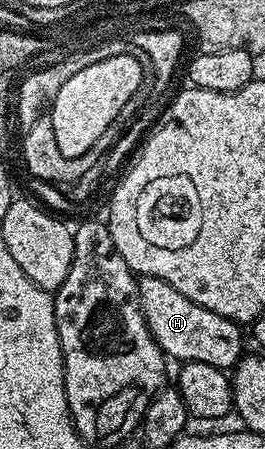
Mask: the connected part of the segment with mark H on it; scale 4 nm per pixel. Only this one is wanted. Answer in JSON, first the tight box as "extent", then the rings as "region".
{"extent":[138,276,245,370],"region":[[[140,276],[138,280],[140,308],[148,323],[148,329],[156,345],[164,351],[165,357],[176,359],[176,362],[206,362],[215,368],[231,370],[240,361],[245,351],[244,340],[240,337],[241,325],[230,318],[222,318],[214,314],[214,310],[206,310],[198,306],[198,302],[190,302],[186,294],[178,294],[170,282],[162,282],[162,278]]]}

